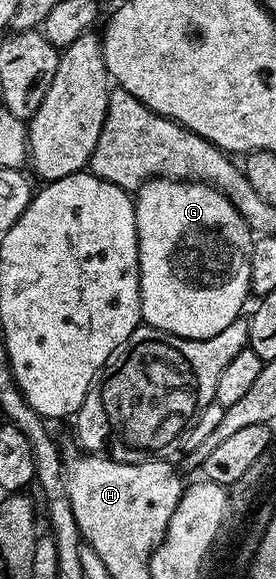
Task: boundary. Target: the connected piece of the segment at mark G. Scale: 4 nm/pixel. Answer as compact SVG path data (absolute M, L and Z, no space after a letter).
M157 178L148 180L135 193L136 225L138 226L138 266L140 267L140 315L143 323L149 328L157 328L163 332L169 332L182 338L191 340L205 340L221 330L226 330L230 322L241 319L244 308L244 299L250 296L250 254L254 233L248 227L248 223L242 218L242 214L235 206L224 197L218 189L210 184L197 184L186 180L165 180Z

